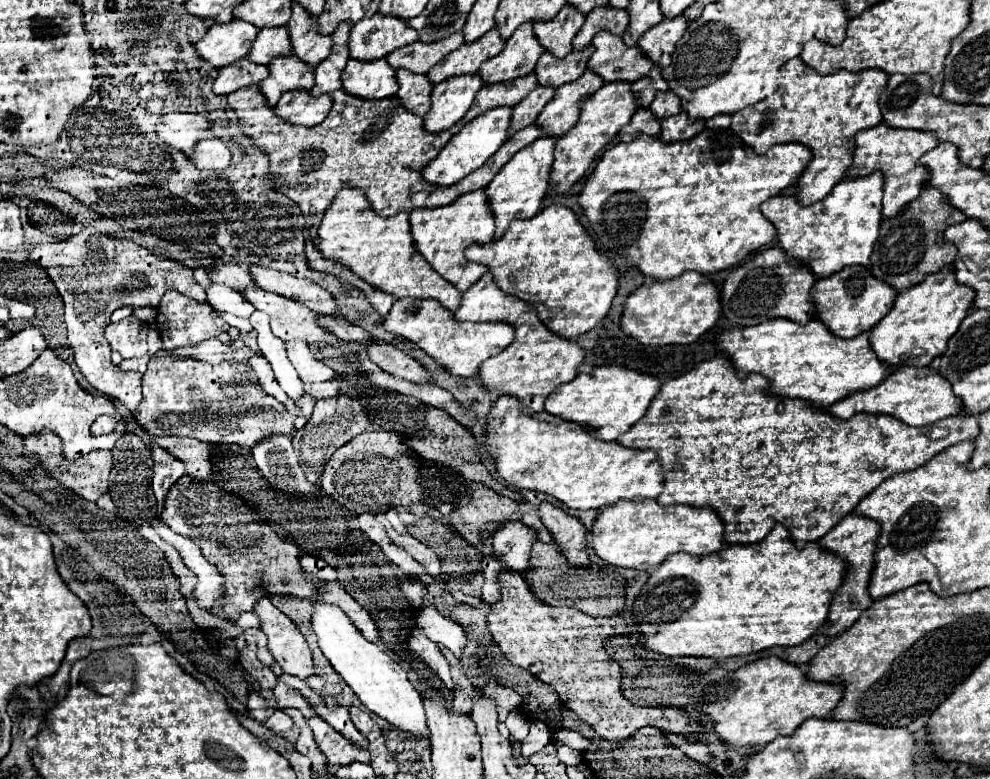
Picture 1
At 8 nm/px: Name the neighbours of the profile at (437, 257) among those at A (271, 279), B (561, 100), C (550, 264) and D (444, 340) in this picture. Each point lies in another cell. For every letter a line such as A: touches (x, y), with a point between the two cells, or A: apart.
A: apart
B: apart
C: touches (476, 261)
D: apart

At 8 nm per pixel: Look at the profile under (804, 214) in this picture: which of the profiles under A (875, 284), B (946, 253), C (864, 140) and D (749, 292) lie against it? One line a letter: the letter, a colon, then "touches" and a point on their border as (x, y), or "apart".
A: touches (843, 268)
B: touches (875, 242)
C: touches (882, 186)
D: touches (798, 259)

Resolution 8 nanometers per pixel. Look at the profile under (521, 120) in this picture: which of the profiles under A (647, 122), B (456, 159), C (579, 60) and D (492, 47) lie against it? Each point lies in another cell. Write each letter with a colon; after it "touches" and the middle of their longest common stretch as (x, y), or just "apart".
A: apart
B: touches (510, 119)
C: touches (548, 85)
D: apart

